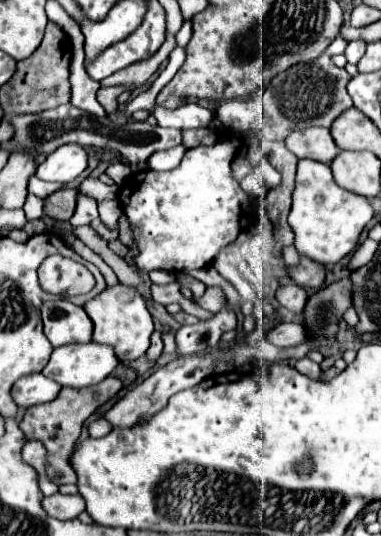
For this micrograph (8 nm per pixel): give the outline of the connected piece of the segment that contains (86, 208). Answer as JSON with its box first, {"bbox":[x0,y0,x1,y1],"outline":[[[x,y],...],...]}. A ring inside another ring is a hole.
{"bbox":[69,193,99,227],"outline":[[[77,193],[77,207],[75,207],[75,213],[69,219],[69,223],[73,223],[77,227],[77,225],[83,225],[83,221],[93,221],[97,217],[99,217],[99,213],[97,213],[95,199],[91,199],[83,193]]]}

